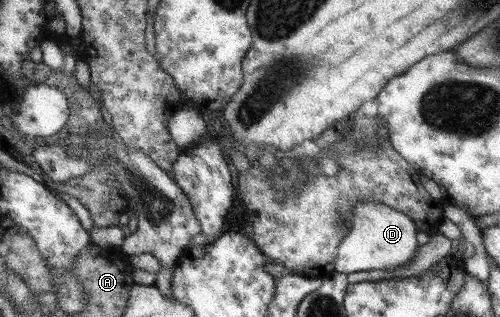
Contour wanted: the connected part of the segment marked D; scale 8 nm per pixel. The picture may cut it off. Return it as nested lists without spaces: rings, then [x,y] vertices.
[[[359,201],[353,207],[352,226],[338,246],[335,272],[392,271],[409,265],[418,251],[418,232],[412,219],[400,212],[376,201]]]

